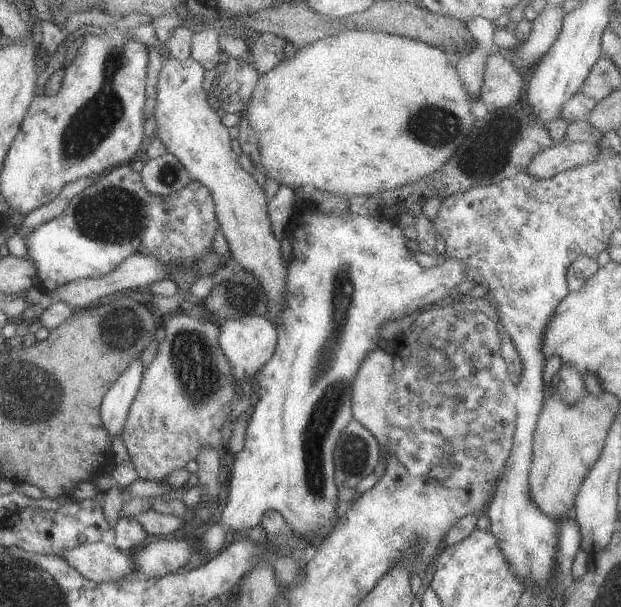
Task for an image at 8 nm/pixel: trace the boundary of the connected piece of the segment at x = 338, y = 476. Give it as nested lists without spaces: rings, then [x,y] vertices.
[[[351,419],[346,427],[342,427],[332,451],[334,485],[354,488],[361,479],[379,468],[378,457],[376,439],[363,425]]]

